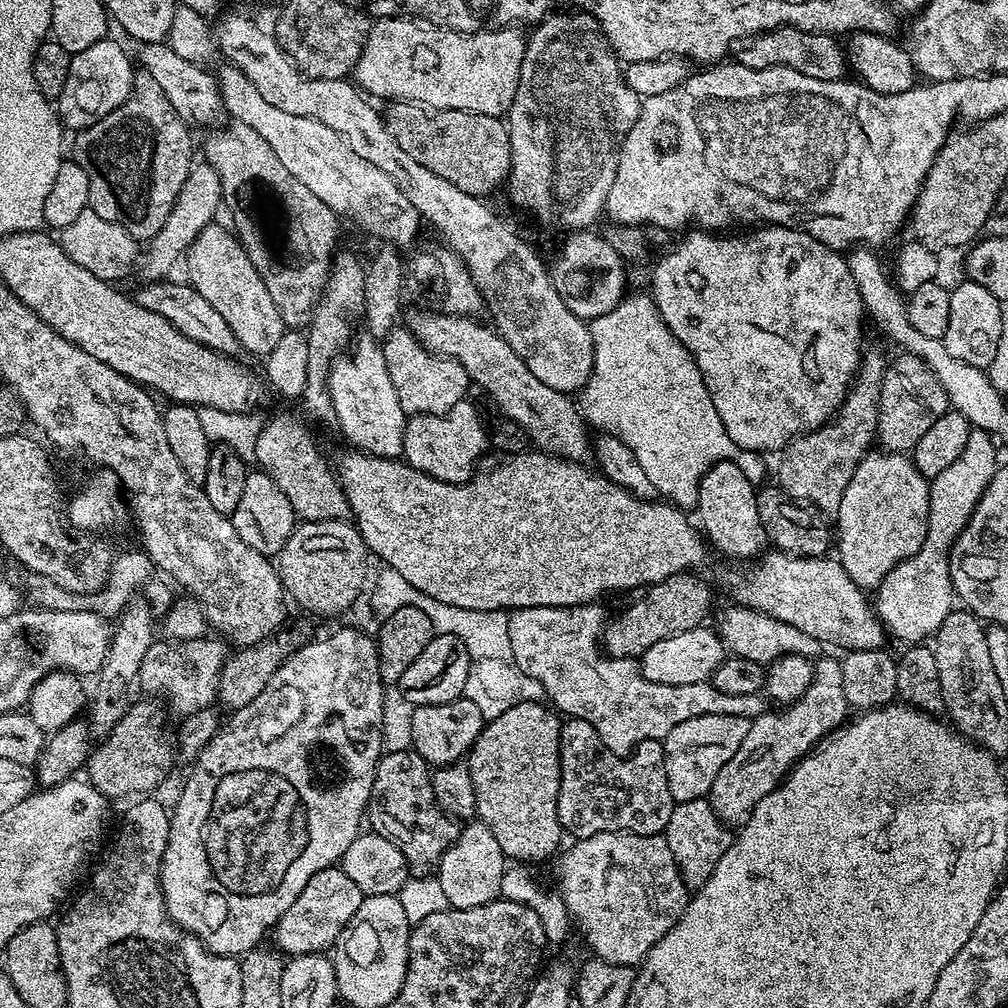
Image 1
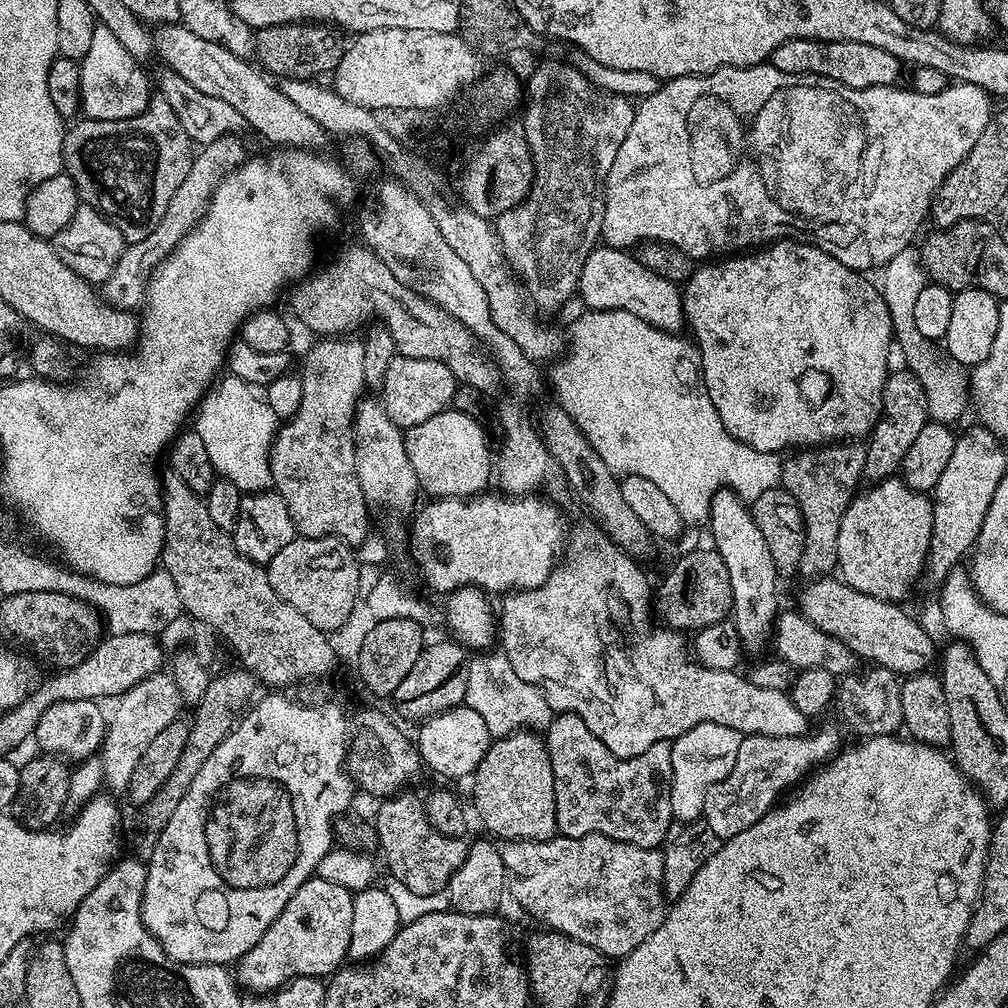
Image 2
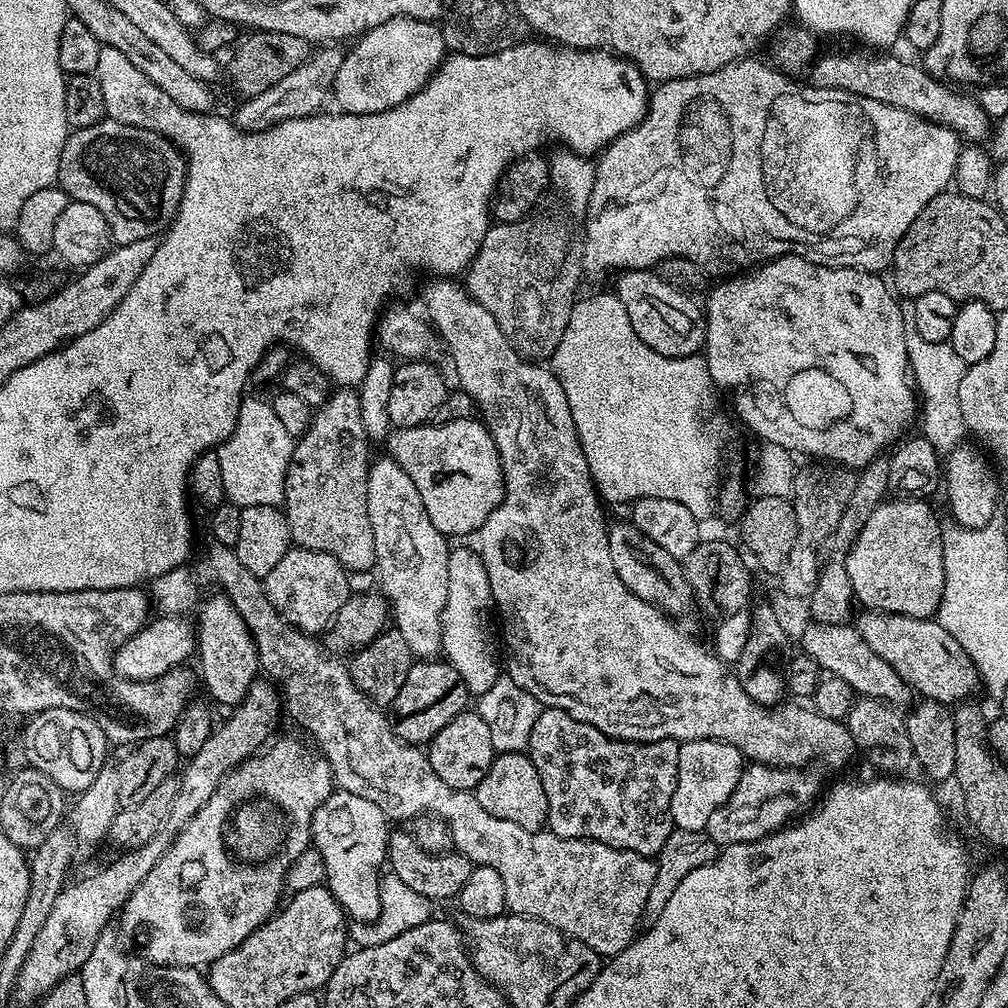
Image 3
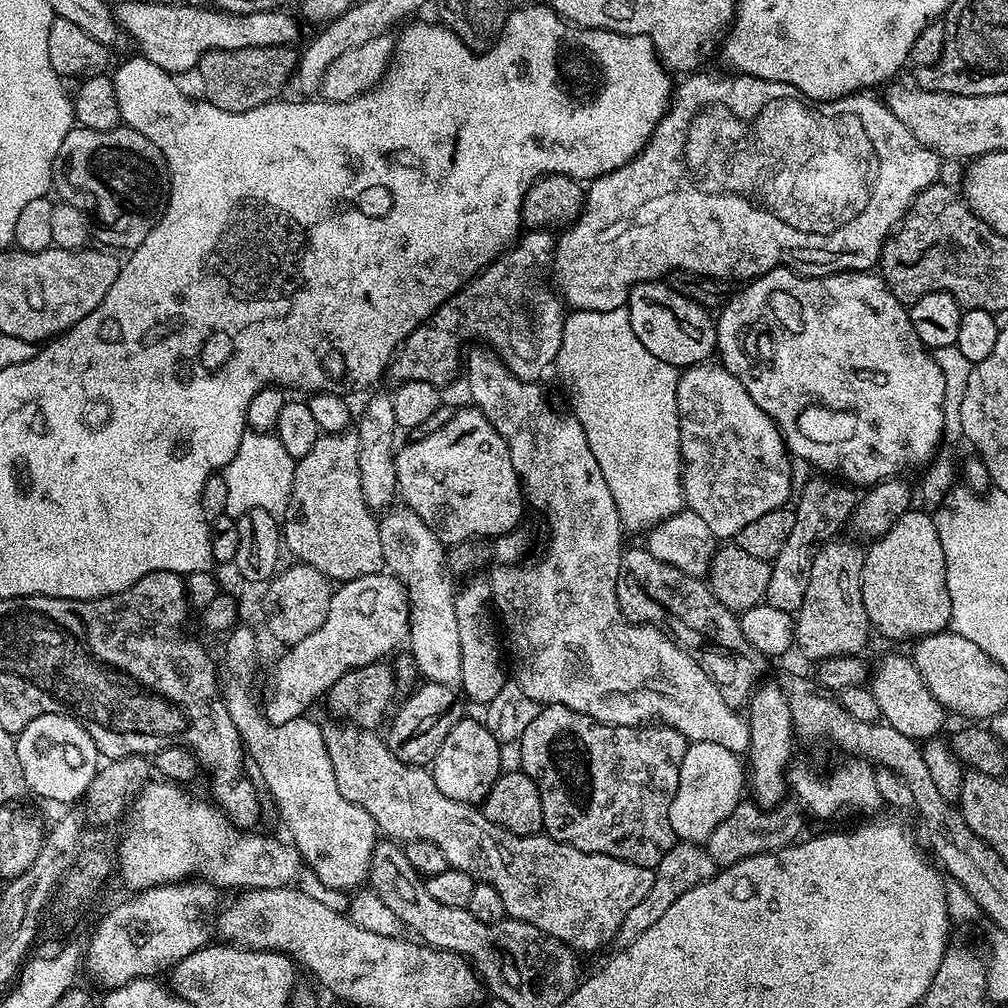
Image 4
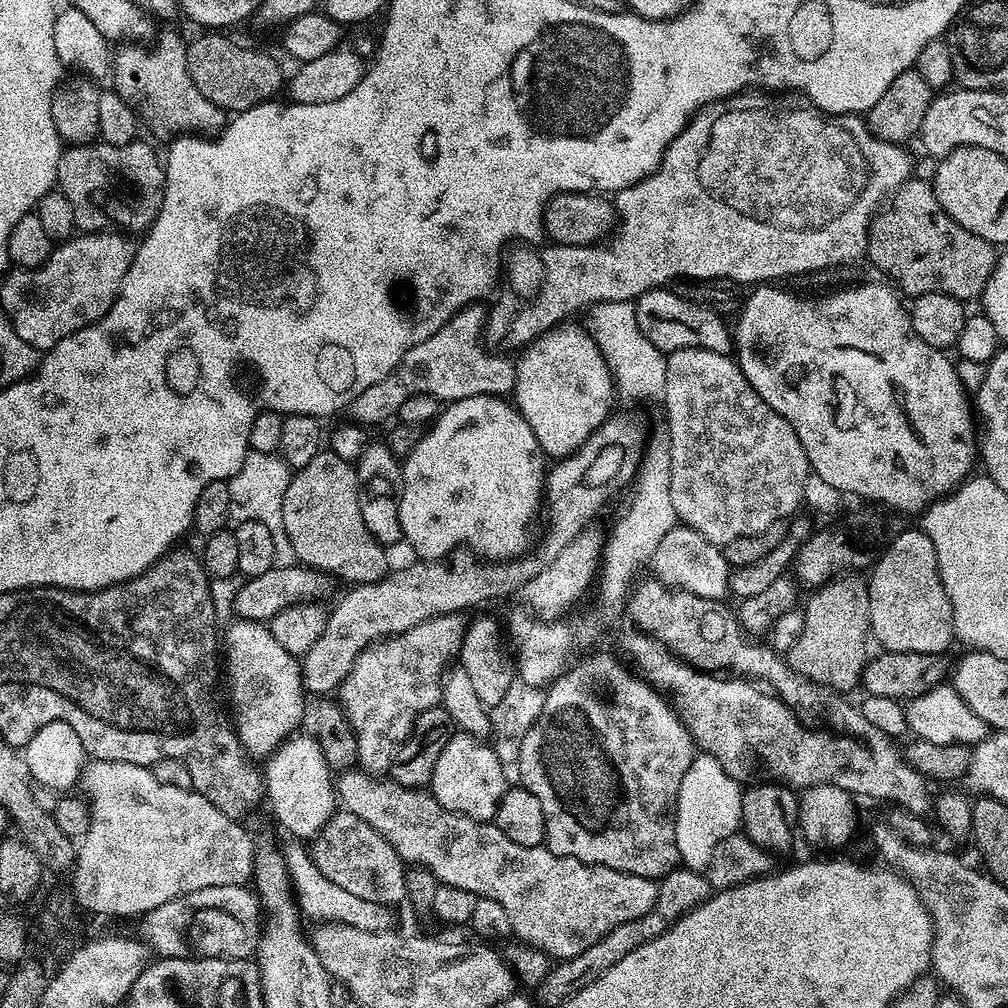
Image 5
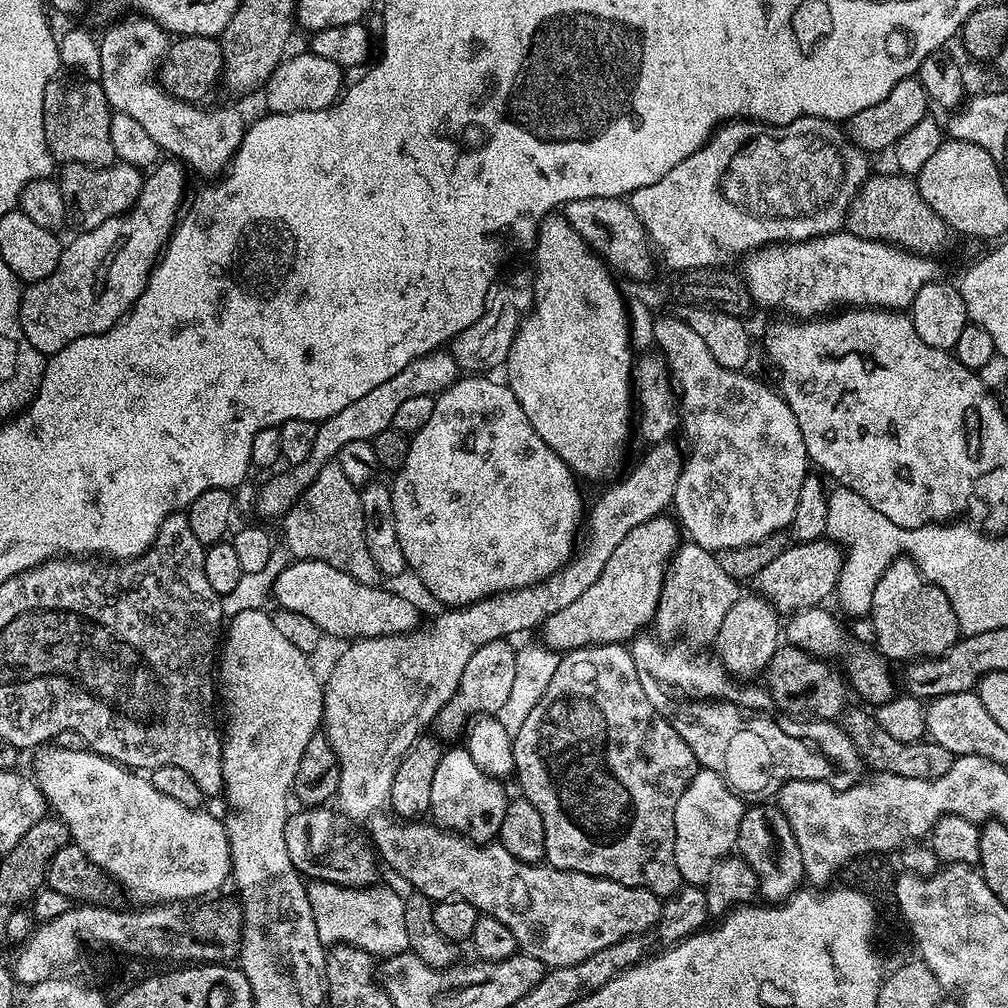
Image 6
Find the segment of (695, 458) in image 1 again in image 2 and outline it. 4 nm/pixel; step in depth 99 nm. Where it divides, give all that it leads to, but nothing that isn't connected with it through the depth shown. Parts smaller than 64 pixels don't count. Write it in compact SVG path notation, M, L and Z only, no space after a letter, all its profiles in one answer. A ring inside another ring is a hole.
M584 310L581 313L572 324L572 337L570 335L567 337L566 351L554 364L556 369L552 372L552 388L556 391L555 403L562 410L566 410L570 418L574 418L578 430L586 434L590 446L598 450L602 462L606 462L606 466L610 466L610 470L616 473L617 477L637 476L654 482L654 486L658 486L658 490L664 491L666 498L670 498L670 502L677 508L678 514L682 514L684 523L688 526L709 523L712 500L721 488L731 488L733 492L739 494L741 500L751 502L758 499L761 494L766 494L766 490L781 487L780 479L784 469L781 457L775 452L759 452L746 446L741 440L734 439L726 430L726 426L722 426L722 418L718 418L718 410L714 410L714 402L710 402L710 394L704 385L700 349L691 339L683 340L683 335L658 330L650 326L650 322L642 322L638 314L630 314L626 310Z

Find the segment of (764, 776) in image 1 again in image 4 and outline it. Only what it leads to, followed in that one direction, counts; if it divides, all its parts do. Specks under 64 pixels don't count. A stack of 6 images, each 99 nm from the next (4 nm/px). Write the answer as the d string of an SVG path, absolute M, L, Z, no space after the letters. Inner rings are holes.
M741 802L732 811L730 818L726 818L726 822L720 822L714 834L710 834L706 841L708 853L710 858L714 858L717 869L729 868L763 852L777 852L779 848L799 841L802 836L800 831L804 828L805 813L799 803L788 803L781 802L774 808L761 808L755 802Z

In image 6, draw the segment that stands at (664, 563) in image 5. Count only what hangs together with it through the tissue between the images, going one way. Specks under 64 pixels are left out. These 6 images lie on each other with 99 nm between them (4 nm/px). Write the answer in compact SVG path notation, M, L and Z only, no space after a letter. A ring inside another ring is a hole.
M684 542L677 547L672 561L668 563L668 571L664 574L664 586L660 591L658 605L658 624L669 628L672 632L692 632L695 628L705 628L708 634L715 633L722 626L722 618L730 614L730 606L740 599L742 595L741 585L722 566L718 566L716 553L703 549L693 542Z

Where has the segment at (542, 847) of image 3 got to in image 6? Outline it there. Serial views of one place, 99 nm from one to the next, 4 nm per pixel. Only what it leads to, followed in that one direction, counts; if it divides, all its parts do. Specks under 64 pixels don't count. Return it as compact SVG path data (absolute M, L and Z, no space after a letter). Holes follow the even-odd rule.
M388 814L373 816L367 821L366 828L377 857L383 863L385 860L409 884L409 889L426 894L433 902L465 900L476 908L477 913L498 918L498 922L514 934L517 945L549 969L586 962L590 954L598 954L598 950L606 950L606 946L614 946L614 942L622 942L631 936L651 933L660 923L662 900L650 890L622 886L622 882L614 882L610 878L553 868L544 862L527 864L514 858L514 854L499 842L469 840L467 836L441 828L435 822L424 822L420 818L402 820Z

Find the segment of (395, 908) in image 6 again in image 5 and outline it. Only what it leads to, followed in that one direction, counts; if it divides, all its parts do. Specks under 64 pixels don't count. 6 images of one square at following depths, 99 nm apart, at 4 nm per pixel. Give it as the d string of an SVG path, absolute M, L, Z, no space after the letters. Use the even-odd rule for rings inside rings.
M286 834L282 838L278 844L278 850L283 854L283 861L287 864L288 879L292 883L293 897L297 902L297 907L307 919L310 917L319 923L350 925L355 929L371 932L386 932L393 929L395 925L393 924L393 909L389 905L369 902L347 893L322 874L317 864L313 862L307 845L299 837Z

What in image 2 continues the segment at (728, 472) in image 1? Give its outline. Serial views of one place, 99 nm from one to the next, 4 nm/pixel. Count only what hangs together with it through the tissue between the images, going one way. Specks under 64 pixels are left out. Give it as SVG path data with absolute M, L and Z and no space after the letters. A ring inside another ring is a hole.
M721 488L712 500L710 508L710 529L712 528L711 547L726 562L726 574L730 574L730 590L732 591L732 611L730 619L736 625L740 647L745 653L760 652L771 645L772 633L776 630L776 579L778 573L774 566L774 558L770 558L770 550L766 546L766 538L762 538L762 530L758 530L758 522L754 522L751 507L740 499L739 494L731 488Z

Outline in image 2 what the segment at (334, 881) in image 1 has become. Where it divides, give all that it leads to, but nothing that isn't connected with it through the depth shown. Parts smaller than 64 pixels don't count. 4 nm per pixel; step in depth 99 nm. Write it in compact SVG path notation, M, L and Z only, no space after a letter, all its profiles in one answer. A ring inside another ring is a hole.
M318 875L298 886L282 914L235 965L239 987L252 994L272 994L299 976L331 977L348 960L350 926L354 926L353 895L346 886L334 886Z

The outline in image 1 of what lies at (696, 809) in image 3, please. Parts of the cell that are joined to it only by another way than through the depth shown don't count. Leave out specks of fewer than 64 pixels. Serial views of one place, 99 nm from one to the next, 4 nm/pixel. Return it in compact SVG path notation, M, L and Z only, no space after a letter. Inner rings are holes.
M706 714L698 718L690 718L690 722L682 722L674 726L670 734L664 737L664 761L666 762L666 782L670 786L670 794L675 803L687 800L702 800L711 793L714 778L718 778L718 770L734 758L734 750L742 746L742 738L746 738L750 720L747 716L731 716L730 714Z

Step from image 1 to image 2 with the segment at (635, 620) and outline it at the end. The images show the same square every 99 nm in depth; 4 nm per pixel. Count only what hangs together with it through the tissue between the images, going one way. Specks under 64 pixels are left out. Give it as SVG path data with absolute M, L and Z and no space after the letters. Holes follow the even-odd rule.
M705 546L705 548L700 548L697 552L688 552L685 554L684 557L681 558L680 561L677 562L676 565L673 566L672 569L669 570L668 573L664 576L664 581L661 582L660 588L658 584L658 591L655 593L654 596L654 612L657 617L660 616L665 625L667 627L681 633L681 634L695 634L700 632L706 626L714 626L714 622L718 622L719 620L725 619L732 611L732 591L730 590L730 574L726 574L726 562L722 562L722 558L715 550L711 547Z

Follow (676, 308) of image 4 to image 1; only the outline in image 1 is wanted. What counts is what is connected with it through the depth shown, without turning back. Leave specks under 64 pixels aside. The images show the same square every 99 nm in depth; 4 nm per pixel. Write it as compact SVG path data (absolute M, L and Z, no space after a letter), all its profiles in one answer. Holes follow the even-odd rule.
M576 230L564 240L564 245L556 252L552 264L550 260L550 275L552 277L552 285L554 290L558 290L558 294L562 298L562 302L566 302L566 306L572 311L579 320L590 322L594 318L598 318L602 314L606 314L610 310L614 310L614 306L618 306L618 302L623 300L626 295L624 287L628 284L628 272L626 262L621 256L610 247L610 242L604 240L603 235L597 234L592 230Z

